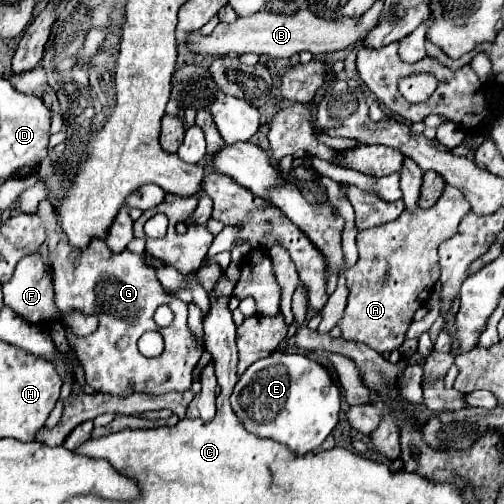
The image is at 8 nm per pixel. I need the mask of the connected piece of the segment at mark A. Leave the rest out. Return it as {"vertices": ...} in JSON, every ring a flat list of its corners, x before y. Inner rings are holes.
{"vertices":[[448,185,434,207,416,209,416,215,408,215,408,211,404,211,398,219,394,219,390,223,358,231,356,245,358,245,360,259,352,269,346,271,350,295,348,295,348,305,346,305,344,317,338,323,344,339,364,343,378,353,392,351,402,345,402,341,406,337,406,329,412,323,414,311,426,303,428,291,432,293,436,281,440,279,438,245,456,235,456,227,458,227,460,219,468,213,468,209,470,209,470,205,464,201,462,193]]}

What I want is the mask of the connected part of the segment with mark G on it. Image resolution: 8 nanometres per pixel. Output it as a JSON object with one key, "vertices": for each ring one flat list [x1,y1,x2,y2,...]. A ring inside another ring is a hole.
{"vertices":[[60,233,58,253,52,265,54,273,54,299,60,313,66,317,72,311,84,315,96,315,100,325,90,335,76,335,64,325,66,341,84,367,86,383,98,393,110,395,132,395,152,393,162,395,168,391,186,391,192,385,192,369,203,351,193,345,196,340,188,331,188,308,174,295,164,289,156,277,156,267,146,263,148,253,112,253,104,241,94,239,86,251,70,249,64,235],[166,303,174,314,170,327,160,329,152,315,158,305],[146,331,158,331,164,337,164,351,158,357,144,357,138,351,138,339],[124,339,128,343,124,345]]}

